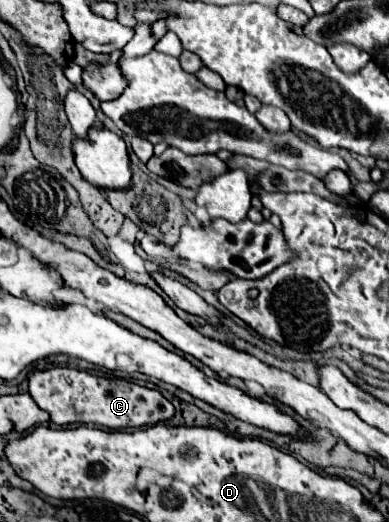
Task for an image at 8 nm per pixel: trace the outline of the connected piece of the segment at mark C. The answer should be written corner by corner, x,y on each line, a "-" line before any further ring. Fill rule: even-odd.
49,368
43,372
33,372
29,376
29,394
39,408
49,412
51,422
57,426
81,422
99,424
109,430
121,430
161,424
175,416
173,404
159,390
151,390
127,380
97,378
71,368
-
81,404
85,404
83,412
79,412

